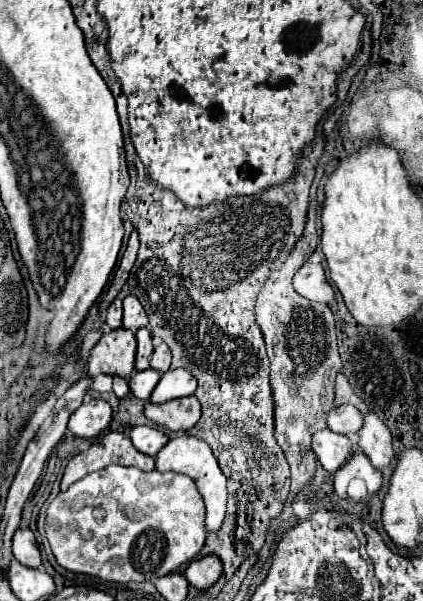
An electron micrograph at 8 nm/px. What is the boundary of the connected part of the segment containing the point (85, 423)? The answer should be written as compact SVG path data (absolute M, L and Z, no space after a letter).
M88 399L72 413L68 421L68 429L76 437L92 439L110 425L110 415L112 409L104 399Z

